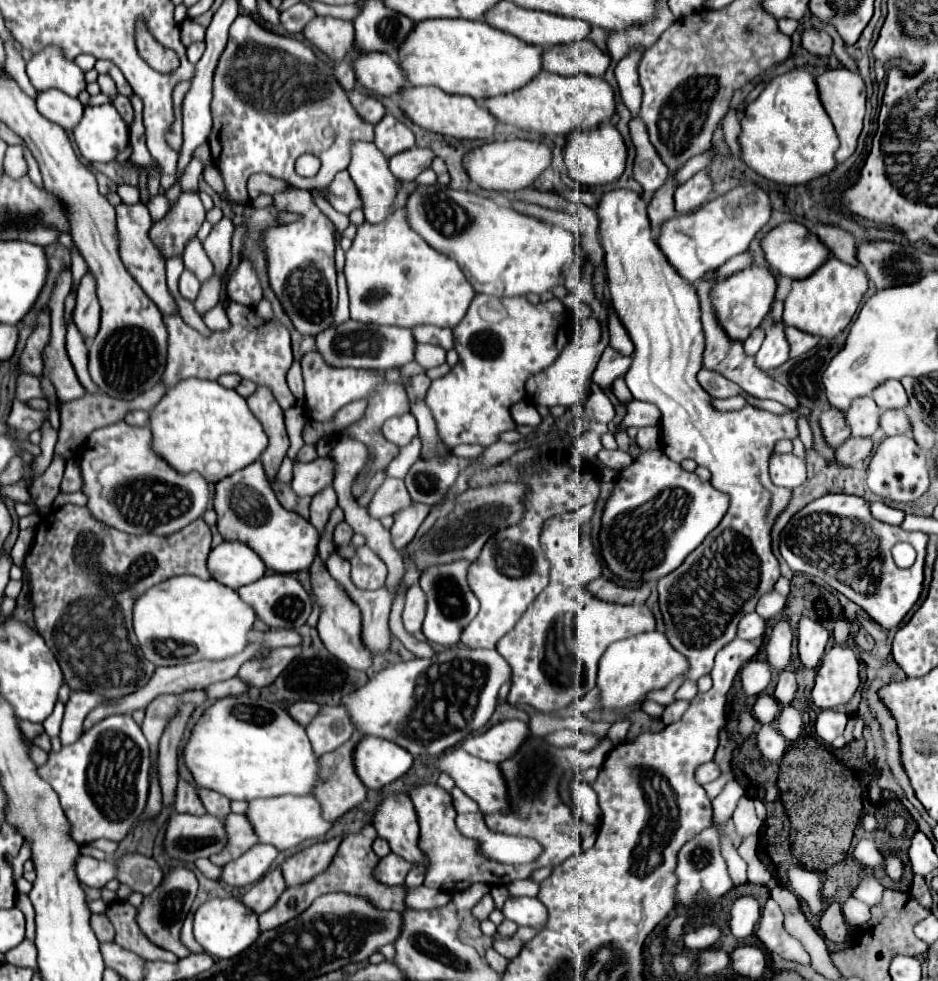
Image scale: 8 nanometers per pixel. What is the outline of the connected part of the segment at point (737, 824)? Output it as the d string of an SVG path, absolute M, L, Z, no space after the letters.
M742 797L736 811L734 811L734 829L736 829L736 835L740 837L740 841L744 841L746 837L752 837L752 835L758 835L760 827L762 827L762 821L756 817L756 811L754 811L754 803L752 799L748 797Z

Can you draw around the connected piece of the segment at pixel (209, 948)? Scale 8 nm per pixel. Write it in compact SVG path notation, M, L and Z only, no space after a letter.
M210 899L198 907L194 913L194 939L204 947L204 951L218 959L230 959L242 953L246 947L252 945L260 935L258 929L258 915L246 909L238 899Z

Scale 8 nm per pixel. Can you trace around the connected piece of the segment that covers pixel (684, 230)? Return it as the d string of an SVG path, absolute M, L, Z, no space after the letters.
M746 183L718 199L708 201L692 213L676 215L674 219L664 221L658 229L654 229L654 241L678 275L690 283L696 283L710 271L716 271L720 265L724 265L730 257L744 253L768 219L768 195L754 183Z

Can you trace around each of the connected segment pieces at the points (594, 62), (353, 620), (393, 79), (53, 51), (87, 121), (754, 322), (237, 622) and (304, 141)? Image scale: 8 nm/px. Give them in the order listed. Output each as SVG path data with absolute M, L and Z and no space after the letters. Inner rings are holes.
M576 41L572 45L554 45L544 53L544 69L558 75L598 75L602 77L610 65L610 57L604 55L592 41Z
M318 559L310 567L310 577L312 577L312 593L318 599L318 603L322 605L322 615L318 621L318 633L320 633L322 643L334 657L344 661L352 669L368 671L372 667L374 655L370 653L370 649L366 649L366 645L362 641L360 609L348 599L348 595L338 587L338 583L328 575L328 571L324 567L320 567Z
M366 53L354 57L352 65L356 69L358 83L378 95L398 95L408 85L402 65L386 53Z
M46 45L46 49L34 53L26 65L26 73L36 91L58 89L78 97L78 93L86 87L84 71L64 57L58 45Z
M112 103L86 107L72 135L82 157L90 163L112 161L128 145L128 127Z
M748 267L748 269L734 273L728 279L722 279L720 283L716 283L714 291L712 291L712 301L714 301L714 309L718 313L718 321L726 329L728 337L744 341L770 313L770 309L776 301L776 289L778 289L776 275L768 267Z
M178 575L170 581L164 581L150 591L146 591L134 605L134 633L142 645L142 651L148 661L156 667L160 665L180 665L190 661L222 661L234 657L246 649L248 633L256 621L254 607L244 603L238 593L216 579L200 579L194 575Z
M238 15L230 27L228 45L218 61L214 73L214 99L212 99L214 127L210 133L212 161L224 177L226 199L230 203L246 201L246 181L252 173L268 173L294 187L324 189L334 175L350 165L350 145L354 141L374 141L374 125L362 121L350 105L346 91L334 75L334 67L320 61L314 51L292 37L280 37L262 29L250 15ZM312 153L322 161L318 175L304 179L296 175L294 163L300 155Z

